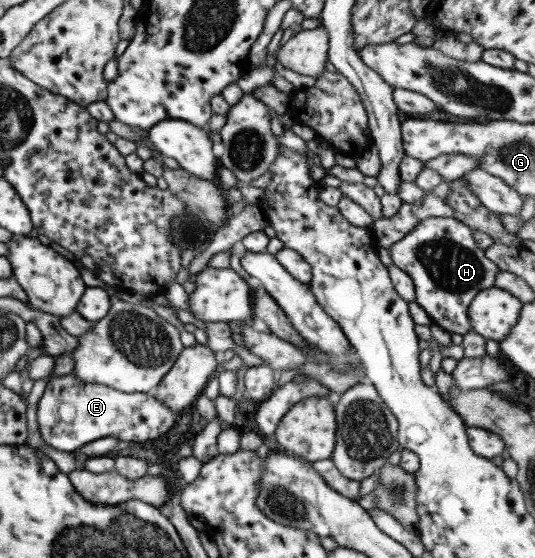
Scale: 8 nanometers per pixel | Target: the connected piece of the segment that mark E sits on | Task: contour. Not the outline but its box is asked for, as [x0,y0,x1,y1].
[36,374,177,452]

